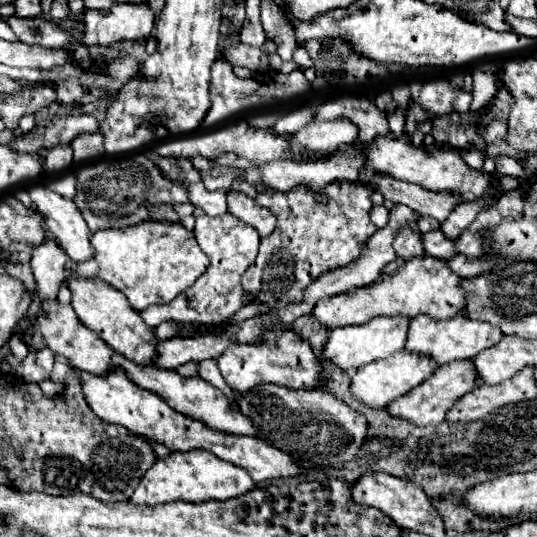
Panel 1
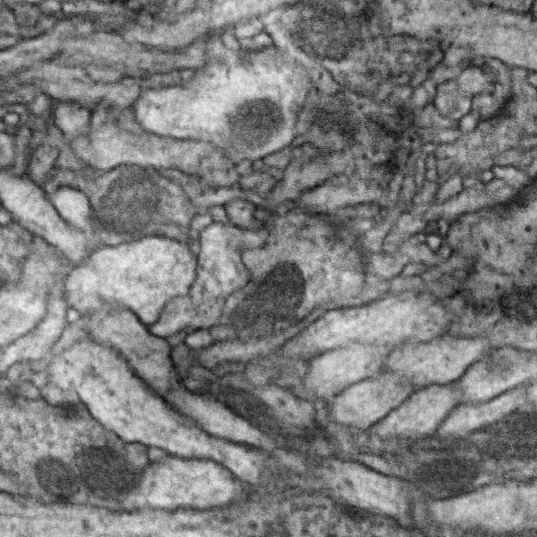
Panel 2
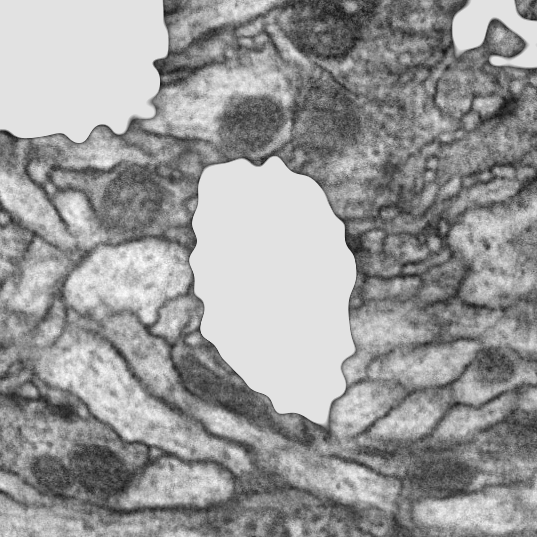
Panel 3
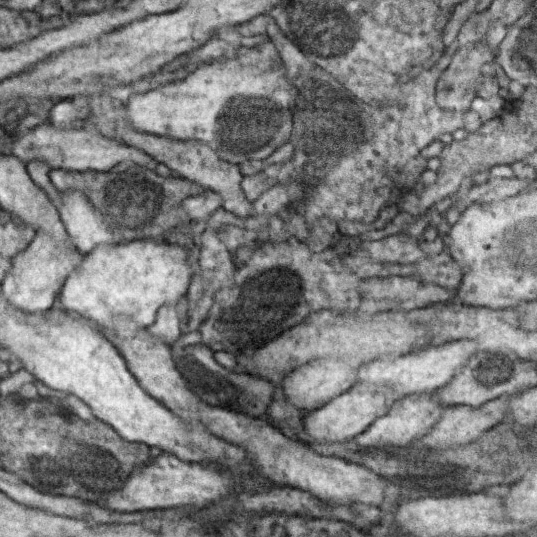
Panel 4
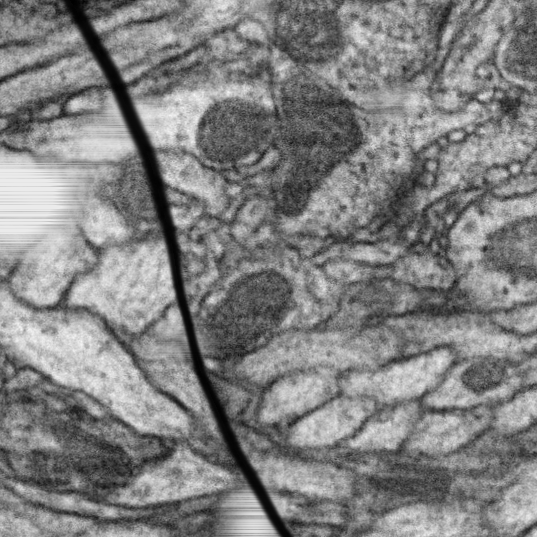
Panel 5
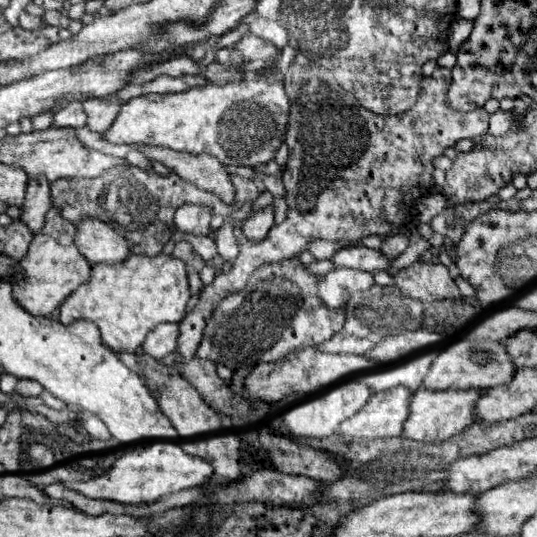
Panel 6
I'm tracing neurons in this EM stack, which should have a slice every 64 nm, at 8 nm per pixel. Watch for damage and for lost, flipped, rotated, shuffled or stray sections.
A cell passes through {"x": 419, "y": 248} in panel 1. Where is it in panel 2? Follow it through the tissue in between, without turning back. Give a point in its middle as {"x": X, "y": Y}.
{"x": 389, "y": 266}

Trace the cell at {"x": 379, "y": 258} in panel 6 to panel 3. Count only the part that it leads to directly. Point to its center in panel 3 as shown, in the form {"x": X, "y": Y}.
{"x": 407, "y": 247}

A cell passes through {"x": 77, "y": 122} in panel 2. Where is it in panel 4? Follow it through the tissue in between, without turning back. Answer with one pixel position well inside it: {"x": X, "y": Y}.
{"x": 76, "y": 109}

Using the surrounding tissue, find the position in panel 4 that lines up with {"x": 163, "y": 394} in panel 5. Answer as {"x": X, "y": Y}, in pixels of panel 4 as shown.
{"x": 152, "y": 399}

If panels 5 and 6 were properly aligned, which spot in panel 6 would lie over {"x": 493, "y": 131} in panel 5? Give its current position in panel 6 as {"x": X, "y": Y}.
{"x": 500, "y": 142}

